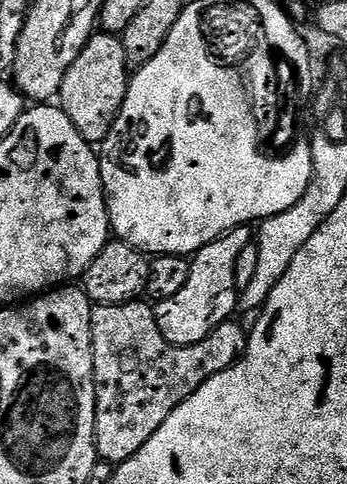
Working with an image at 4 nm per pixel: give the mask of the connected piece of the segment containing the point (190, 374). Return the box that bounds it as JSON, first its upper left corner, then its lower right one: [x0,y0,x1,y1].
[92,300,249,466]

